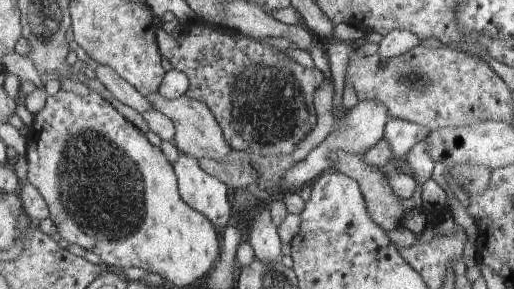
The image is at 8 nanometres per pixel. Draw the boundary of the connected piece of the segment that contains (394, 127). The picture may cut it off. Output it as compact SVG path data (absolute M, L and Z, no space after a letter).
M390 117L385 127L385 137L392 144L396 157L402 156L405 160L410 149L431 133L432 129L428 126L402 118Z

